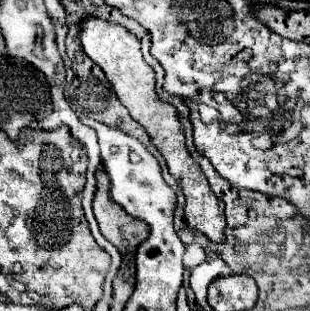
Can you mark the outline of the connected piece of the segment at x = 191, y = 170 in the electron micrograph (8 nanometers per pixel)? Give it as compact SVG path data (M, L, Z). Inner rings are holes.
M85 16L79 22L79 40L81 40L83 52L105 72L105 76L111 82L121 104L129 110L131 118L137 120L147 130L147 134L151 136L151 142L155 144L155 148L165 158L169 172L181 184L183 194L185 194L185 220L187 220L189 228L199 230L211 242L221 242L223 230L225 230L223 200L213 194L203 170L191 158L191 154L185 146L185 134L183 134L183 126L179 122L175 106L171 106L169 102L163 102L157 96L155 74L153 74L153 68L143 60L139 38L133 36L121 24L107 22L107 20L97 18L97 16Z

